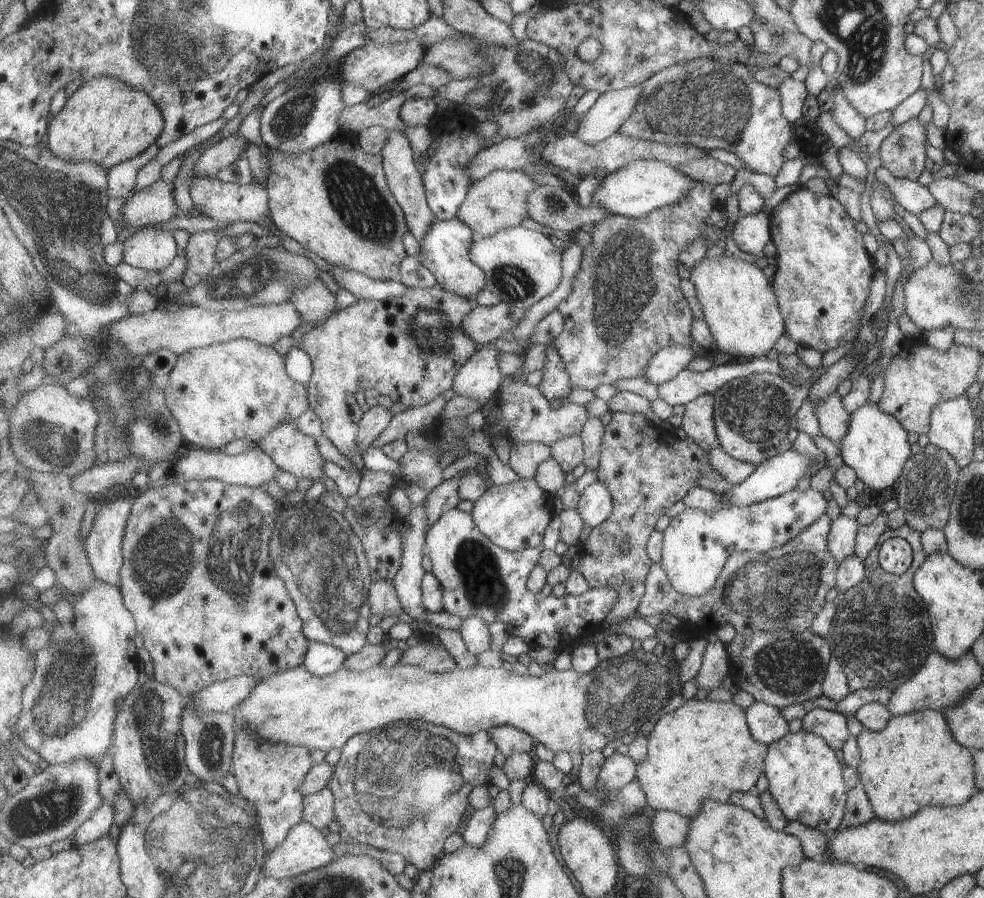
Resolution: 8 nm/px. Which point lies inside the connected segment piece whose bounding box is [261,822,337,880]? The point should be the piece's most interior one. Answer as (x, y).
(305, 849)

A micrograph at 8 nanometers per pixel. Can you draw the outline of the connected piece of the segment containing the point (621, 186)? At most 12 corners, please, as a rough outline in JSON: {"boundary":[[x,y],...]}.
{"boundary":[[660,158],[608,174],[593,202],[641,218],[696,180]]}

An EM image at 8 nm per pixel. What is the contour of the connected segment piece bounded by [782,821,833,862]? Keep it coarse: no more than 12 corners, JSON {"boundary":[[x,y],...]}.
{"boundary":[[788,821],[782,831],[800,840],[803,858],[833,860],[829,834]]}

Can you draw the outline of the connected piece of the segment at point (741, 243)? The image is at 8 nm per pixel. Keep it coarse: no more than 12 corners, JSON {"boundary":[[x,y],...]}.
{"boundary":[[768,216],[740,217],[733,238],[741,251],[763,256],[771,240]]}

